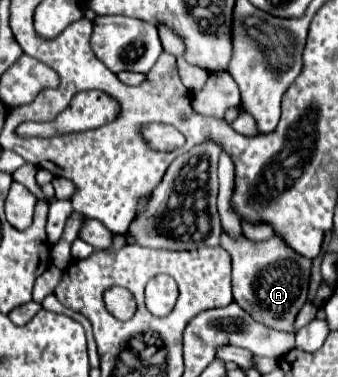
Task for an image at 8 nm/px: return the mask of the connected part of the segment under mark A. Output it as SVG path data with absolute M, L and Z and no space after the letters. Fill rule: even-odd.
M222 231L220 245L232 255L234 301L258 323L270 325L276 331L294 333L294 319L308 297L312 259L298 255L276 233L268 241L256 243L244 235L230 237L226 231Z

